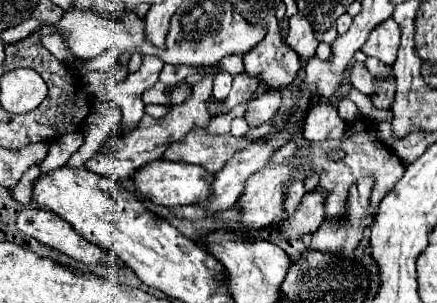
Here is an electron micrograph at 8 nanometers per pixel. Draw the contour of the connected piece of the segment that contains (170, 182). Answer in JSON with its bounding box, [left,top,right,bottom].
[134,161,210,207]

